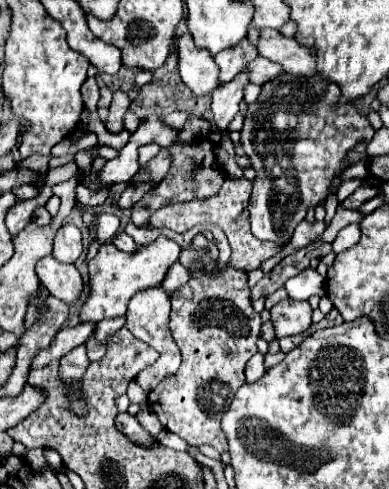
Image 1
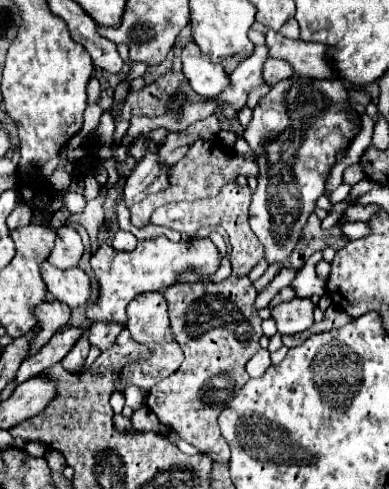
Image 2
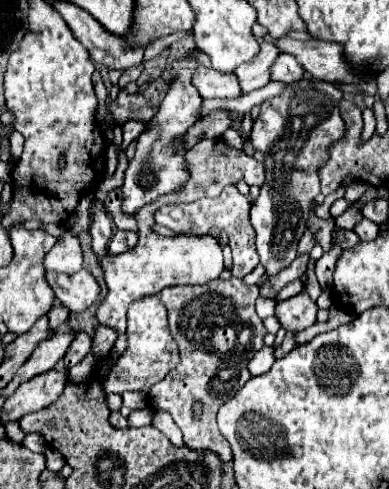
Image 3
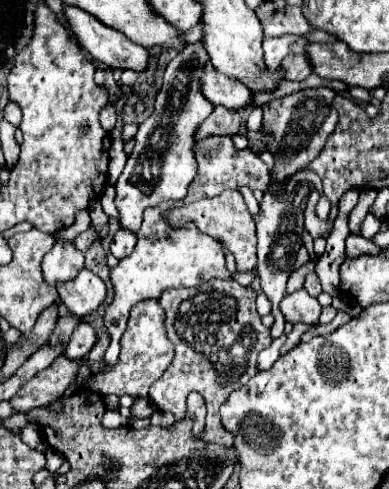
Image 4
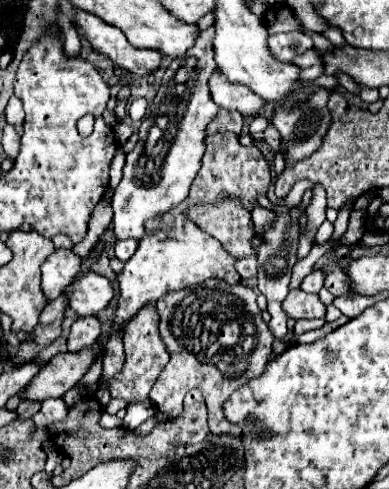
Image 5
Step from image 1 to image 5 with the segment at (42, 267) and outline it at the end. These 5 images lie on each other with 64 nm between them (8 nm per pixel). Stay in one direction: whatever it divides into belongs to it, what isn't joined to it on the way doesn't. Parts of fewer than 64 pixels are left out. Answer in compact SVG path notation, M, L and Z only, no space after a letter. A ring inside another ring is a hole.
M86 272L82 278L66 286L64 294L68 296L68 306L78 316L94 316L108 306L114 290L108 278L96 272Z

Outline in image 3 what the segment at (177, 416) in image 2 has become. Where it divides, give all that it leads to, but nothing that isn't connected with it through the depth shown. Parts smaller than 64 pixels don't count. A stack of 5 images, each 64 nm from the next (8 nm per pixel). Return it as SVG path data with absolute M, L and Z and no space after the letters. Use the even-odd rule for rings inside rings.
M230 278L224 282L212 280L208 284L202 284L202 286L164 288L160 292L160 298L168 310L170 332L172 332L178 348L180 348L180 364L164 380L160 380L158 384L154 384L150 388L150 392L148 392L150 406L154 410L168 412L172 416L172 420L182 430L184 442L188 448L216 452L220 456L220 460L230 462L232 450L216 426L216 412L218 412L220 404L224 404L224 400L230 400L238 392L238 388L246 380L250 380L250 372L248 372L246 364L264 346L262 338L266 336L266 328L254 310L254 302L258 298L258 286L246 286L238 278ZM194 402L202 404L202 416L198 420L194 420L194 410L192 410Z

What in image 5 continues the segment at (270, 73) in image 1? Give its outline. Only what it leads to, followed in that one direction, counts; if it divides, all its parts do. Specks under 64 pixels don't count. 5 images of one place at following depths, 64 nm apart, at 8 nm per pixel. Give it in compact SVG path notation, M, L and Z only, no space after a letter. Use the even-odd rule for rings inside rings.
M308 50L300 56L296 56L296 60L290 62L290 64L296 64L300 68L300 80L314 80L324 70L320 54L316 50Z

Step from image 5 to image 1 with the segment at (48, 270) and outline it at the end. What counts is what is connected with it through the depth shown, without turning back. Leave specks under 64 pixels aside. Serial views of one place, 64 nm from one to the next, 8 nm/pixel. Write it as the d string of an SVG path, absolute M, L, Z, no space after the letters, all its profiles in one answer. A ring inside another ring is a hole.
M64 224L54 238L54 252L52 256L58 262L74 264L74 260L82 254L82 238L80 230L74 224Z

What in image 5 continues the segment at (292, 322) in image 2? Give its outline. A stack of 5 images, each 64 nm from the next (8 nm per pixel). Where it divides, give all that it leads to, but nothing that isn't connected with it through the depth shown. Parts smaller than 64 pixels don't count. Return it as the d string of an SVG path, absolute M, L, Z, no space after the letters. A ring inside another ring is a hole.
M290 290L290 294L282 302L284 312L298 320L298 318L324 318L326 306L320 302L316 294L306 294L304 290Z

